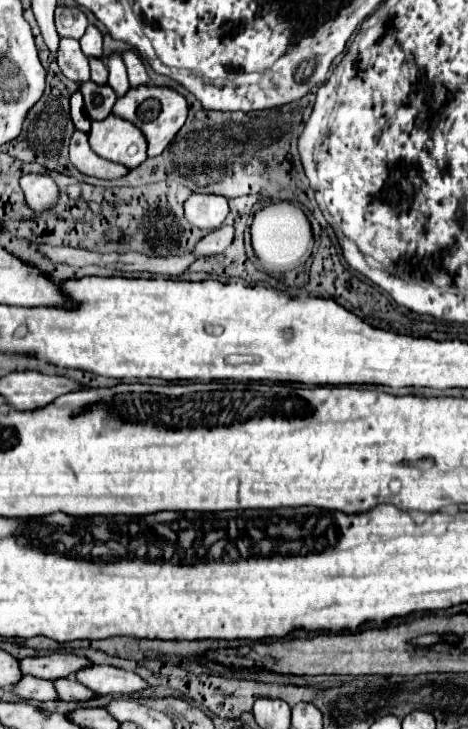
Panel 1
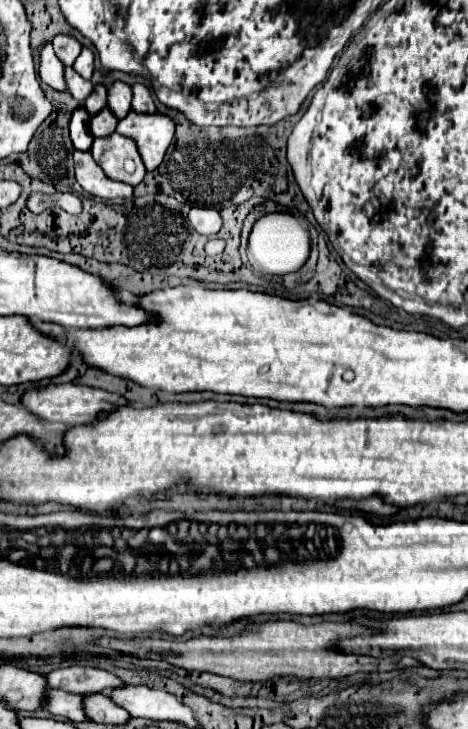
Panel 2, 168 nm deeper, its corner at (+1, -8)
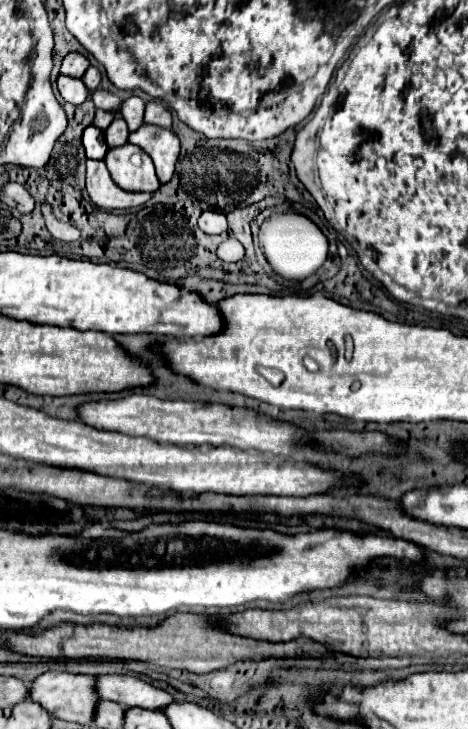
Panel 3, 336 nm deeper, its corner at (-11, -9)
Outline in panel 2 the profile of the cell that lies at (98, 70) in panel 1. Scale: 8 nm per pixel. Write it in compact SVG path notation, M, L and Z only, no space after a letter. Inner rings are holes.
M102 83L94 87L94 91L92 91L90 97L86 99L84 107L86 107L86 111L88 111L90 115L94 115L94 113L98 113L102 107L106 107L106 87L104 87Z

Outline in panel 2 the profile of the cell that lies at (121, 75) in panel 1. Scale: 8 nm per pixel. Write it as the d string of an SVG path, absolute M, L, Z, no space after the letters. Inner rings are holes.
M114 81L108 87L108 107L112 109L112 113L118 119L126 117L126 113L130 111L130 101L132 101L132 89L130 89L130 85L126 85L122 81Z

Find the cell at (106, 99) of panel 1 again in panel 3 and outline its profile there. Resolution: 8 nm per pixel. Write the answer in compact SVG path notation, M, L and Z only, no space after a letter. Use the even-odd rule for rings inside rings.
M114 118L114 122L108 126L108 130L104 132L104 136L106 136L106 142L108 142L108 146L110 148L118 148L118 146L122 146L122 144L126 144L128 142L128 134L130 134L130 130L128 130L128 126L126 126L126 122L122 120L122 118Z

